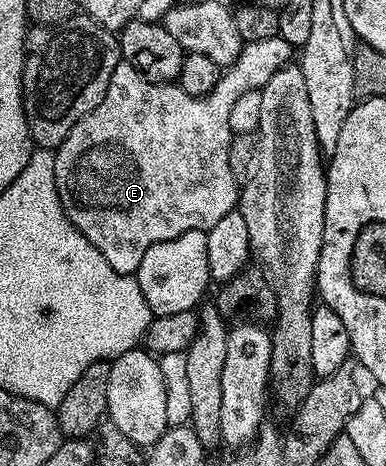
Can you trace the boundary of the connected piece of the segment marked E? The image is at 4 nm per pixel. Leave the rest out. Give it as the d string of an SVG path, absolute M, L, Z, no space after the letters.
M275 37L247 42L243 45L240 56L236 56L233 64L221 71L216 88L212 88L212 92L208 92L199 98L188 96L188 92L184 92L176 84L150 82L144 76L140 76L140 72L136 72L136 68L132 68L132 64L119 60L112 72L112 80L108 80L104 100L100 100L100 104L96 104L96 108L92 108L92 112L88 112L76 123L72 132L68 132L65 140L56 147L54 156L54 175L56 176L56 188L60 196L62 211L68 216L68 220L72 220L72 224L78 231L101 252L104 260L108 260L108 264L112 264L112 268L116 272L137 275L140 260L144 260L144 252L148 252L148 248L152 244L172 240L172 236L180 236L184 232L210 230L212 224L217 224L222 217L228 216L228 212L236 209L240 197L240 184L232 176L232 168L228 164L228 152L230 151L230 139L232 137L228 119L232 117L232 104L236 104L236 100L240 100L240 96L244 96L244 92L261 90L264 84L268 84L268 80L272 80L272 76L276 76L276 72L280 72L285 66L291 65L293 58L290 57L293 54L295 57L295 47L290 46L288 40L283 38Z

